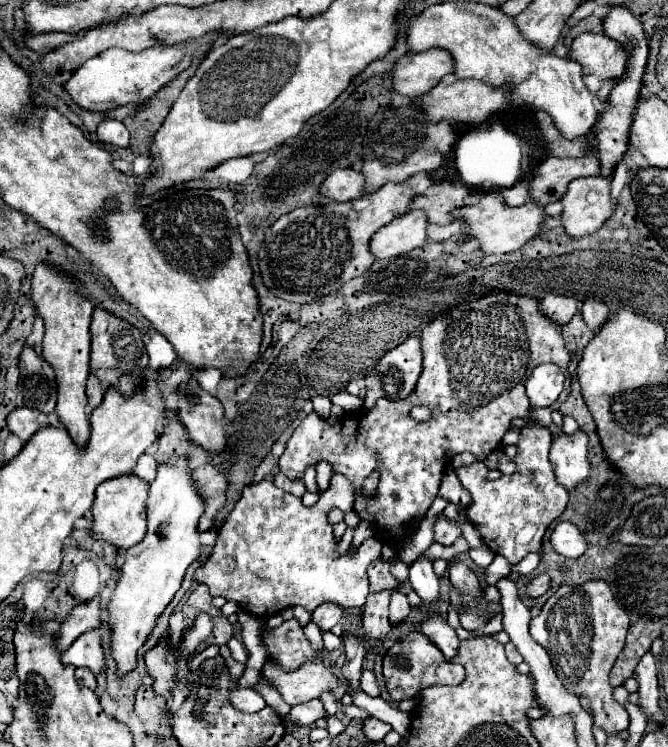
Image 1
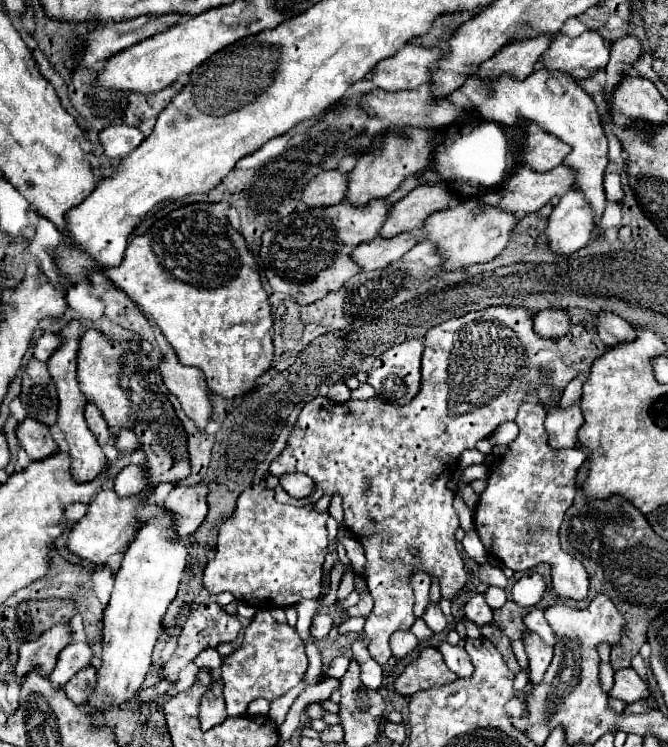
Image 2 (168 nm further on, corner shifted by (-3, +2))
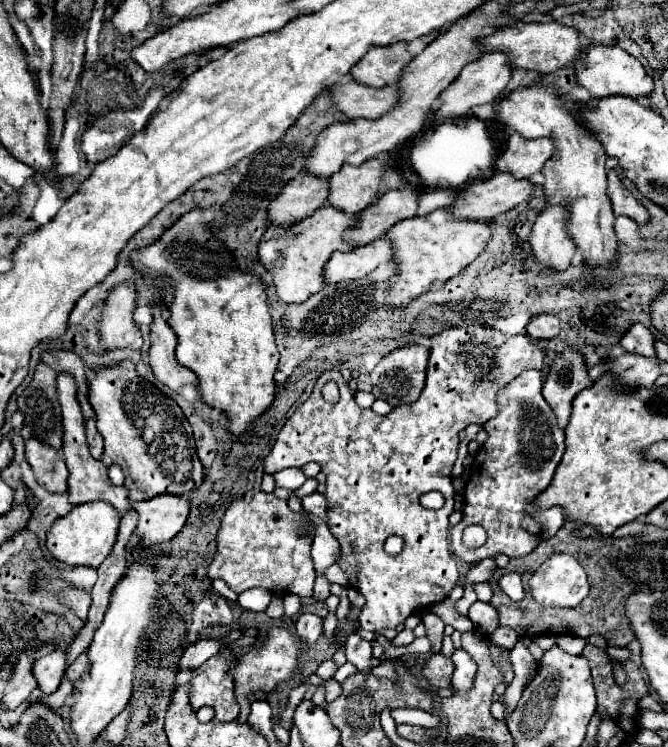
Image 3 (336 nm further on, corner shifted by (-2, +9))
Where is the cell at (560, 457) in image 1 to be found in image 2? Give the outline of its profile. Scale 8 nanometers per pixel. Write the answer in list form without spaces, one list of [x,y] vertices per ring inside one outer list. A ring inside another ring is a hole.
[[[574,402],[568,408],[560,408],[558,404],[548,408],[546,432],[548,432],[550,446],[556,450],[576,446],[576,434],[582,424],[584,418],[580,412],[580,402]]]

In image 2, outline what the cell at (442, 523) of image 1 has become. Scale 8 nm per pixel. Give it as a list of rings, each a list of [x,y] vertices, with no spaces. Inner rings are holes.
[[[492,306],[428,330],[422,354],[422,388],[410,404],[390,406],[378,398],[350,398],[344,404],[334,404],[326,396],[318,396],[302,408],[286,440],[286,448],[274,458],[268,472],[282,476],[298,470],[308,474],[324,492],[340,494],[344,524],[364,546],[366,584],[374,598],[374,610],[366,618],[364,634],[368,638],[368,652],[378,664],[386,664],[392,656],[388,646],[390,636],[396,630],[410,630],[416,620],[412,614],[414,592],[410,586],[410,578],[416,572],[436,576],[444,600],[454,600],[468,580],[454,538],[454,530],[460,526],[458,514],[452,508],[454,492],[448,488],[458,456],[474,448],[478,440],[488,438],[498,424],[514,420],[528,388],[538,390],[540,402],[548,408],[558,402],[564,386],[572,378],[574,370],[560,360],[556,340],[544,340],[534,334],[530,312],[514,306]],[[532,364],[548,368],[550,380],[546,382],[538,372],[532,372]]]

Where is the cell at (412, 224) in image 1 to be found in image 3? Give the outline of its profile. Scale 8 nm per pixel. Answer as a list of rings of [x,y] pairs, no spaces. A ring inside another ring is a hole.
[[[387,237],[377,239],[363,247],[355,247],[349,253],[333,253],[325,267],[325,279],[327,283],[359,279],[369,275],[379,263],[389,261],[391,257],[393,257],[393,243],[389,243]]]

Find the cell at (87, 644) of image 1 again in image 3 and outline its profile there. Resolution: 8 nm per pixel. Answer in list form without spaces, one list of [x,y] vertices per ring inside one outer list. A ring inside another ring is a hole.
[[[55,649],[33,663],[33,675],[39,683],[39,689],[49,695],[59,689],[61,679],[67,669],[67,649]]]

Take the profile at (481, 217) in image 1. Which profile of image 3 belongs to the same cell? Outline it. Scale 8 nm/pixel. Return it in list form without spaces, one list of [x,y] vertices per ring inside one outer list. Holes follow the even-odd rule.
[[[443,207],[433,213],[395,223],[387,231],[387,237],[395,245],[395,259],[399,263],[399,279],[391,285],[387,295],[389,305],[405,307],[411,299],[429,291],[429,285],[459,275],[461,269],[477,259],[491,239],[491,227],[487,221],[457,219],[451,209]]]

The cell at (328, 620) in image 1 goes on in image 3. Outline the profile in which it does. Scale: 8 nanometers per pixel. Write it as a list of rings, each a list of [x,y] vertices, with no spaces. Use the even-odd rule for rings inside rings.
[[[305,613],[297,619],[297,635],[307,641],[307,643],[315,643],[321,633],[323,633],[323,619],[319,615],[313,615],[313,613]]]

